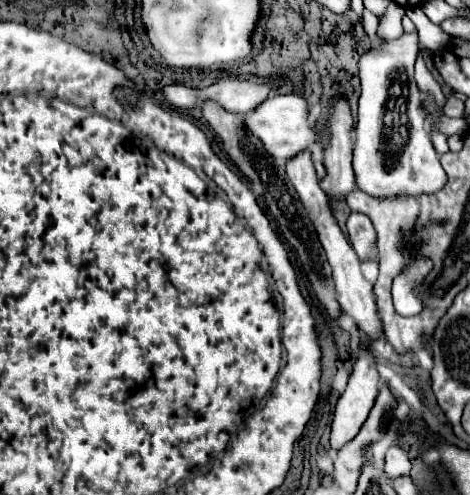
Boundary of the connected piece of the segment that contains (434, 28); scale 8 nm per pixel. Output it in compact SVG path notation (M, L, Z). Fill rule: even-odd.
M420 7L407 8L405 14L417 29L419 45L422 49L435 53L445 47L445 43L449 41L449 35L445 35L439 25L431 23Z

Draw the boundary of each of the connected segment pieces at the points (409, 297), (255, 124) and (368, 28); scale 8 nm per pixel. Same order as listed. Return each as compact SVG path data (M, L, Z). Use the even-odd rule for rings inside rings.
M415 259L411 265L393 281L393 303L399 315L417 315L421 313L423 305L421 299L415 295L415 289L423 281L423 277L431 271L433 263L429 259Z
M295 93L289 95L271 95L265 103L261 103L253 115L245 119L245 127L263 141L267 153L273 157L295 157L297 153L305 151L311 143L317 141L319 131L315 125L309 121L309 107L307 99Z
M364 9L363 11L363 23L367 35L375 36L379 25L379 20L367 9Z

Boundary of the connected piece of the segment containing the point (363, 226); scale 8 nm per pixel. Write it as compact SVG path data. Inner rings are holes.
M351 213L347 217L347 233L349 233L349 241L357 253L357 257L365 263L365 261L375 261L375 229L373 223L369 221L369 217L365 217L363 213Z

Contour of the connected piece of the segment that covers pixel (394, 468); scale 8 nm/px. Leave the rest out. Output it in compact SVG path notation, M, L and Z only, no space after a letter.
M393 445L385 455L385 473L389 477L403 477L403 475L409 475L409 471L411 471L411 461L407 452Z

